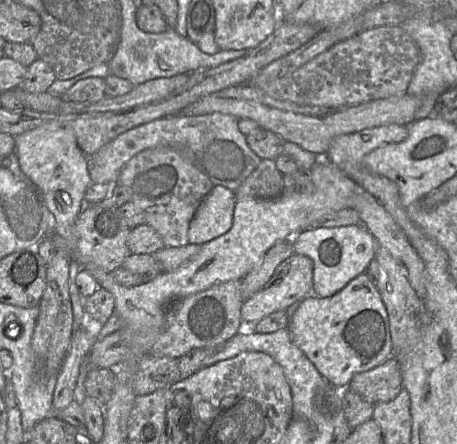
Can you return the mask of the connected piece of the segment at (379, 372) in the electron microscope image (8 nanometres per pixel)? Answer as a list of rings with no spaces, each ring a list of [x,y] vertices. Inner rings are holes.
[[[390,357],[371,370],[355,374],[346,389],[371,404],[377,404],[393,400],[402,388],[399,365]]]

